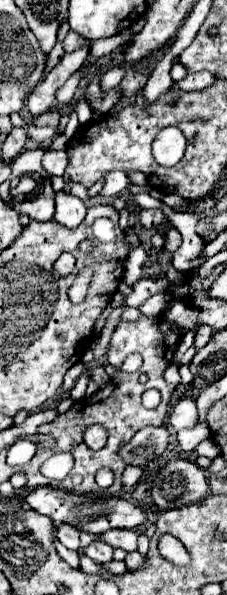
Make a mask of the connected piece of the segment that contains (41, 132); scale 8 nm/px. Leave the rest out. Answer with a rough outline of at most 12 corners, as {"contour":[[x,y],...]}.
{"contour":[[31,124],[29,134],[35,142],[51,140],[59,134],[53,127],[39,127]]}

